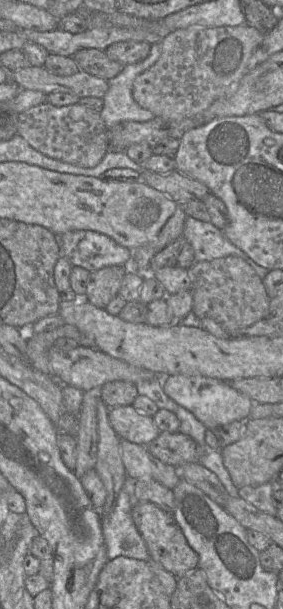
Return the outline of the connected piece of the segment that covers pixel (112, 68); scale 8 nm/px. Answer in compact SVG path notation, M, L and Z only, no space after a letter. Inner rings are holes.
M82 49L73 58L79 70L107 81L116 77L125 67L124 64L109 59L105 51L99 49Z

